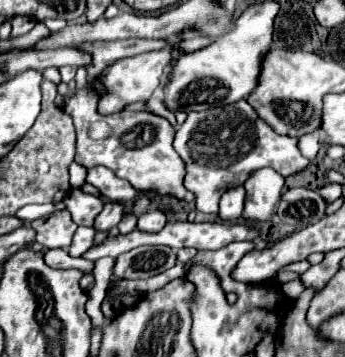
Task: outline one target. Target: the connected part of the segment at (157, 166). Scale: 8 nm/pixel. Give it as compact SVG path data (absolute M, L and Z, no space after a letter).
M79 67L75 76L75 95L63 108L73 118L77 132L75 162L83 166L105 166L113 170L115 176L131 182L131 186L139 192L155 192L159 196L173 196L177 200L194 202L194 194L183 186L185 162L173 150L175 130L169 124L169 120L145 110L123 110L111 116L101 116L97 112L99 94L85 88L86 77L85 67Z

